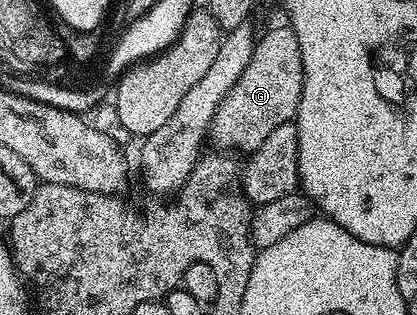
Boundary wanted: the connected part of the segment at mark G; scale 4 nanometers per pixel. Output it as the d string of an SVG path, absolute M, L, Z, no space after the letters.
M289 24L272 27L263 38L261 35L255 41L248 68L244 68L236 84L224 96L220 108L216 108L216 116L212 116L210 124L209 141L214 141L218 148L235 146L245 152L260 148L260 144L280 128L280 124L295 121L303 84L304 68L296 32Z

